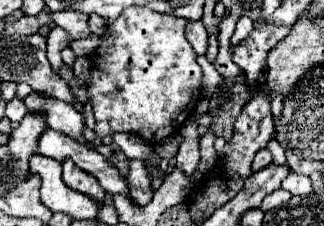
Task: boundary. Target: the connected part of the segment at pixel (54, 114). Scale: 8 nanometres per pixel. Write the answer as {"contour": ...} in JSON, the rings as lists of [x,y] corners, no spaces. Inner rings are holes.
{"contour":[[[29,94],[23,100],[29,108],[29,112],[45,112],[45,118],[49,120],[49,128],[67,134],[73,140],[79,140],[85,128],[83,116],[67,102],[59,102],[55,98],[41,98],[39,94]]]}

